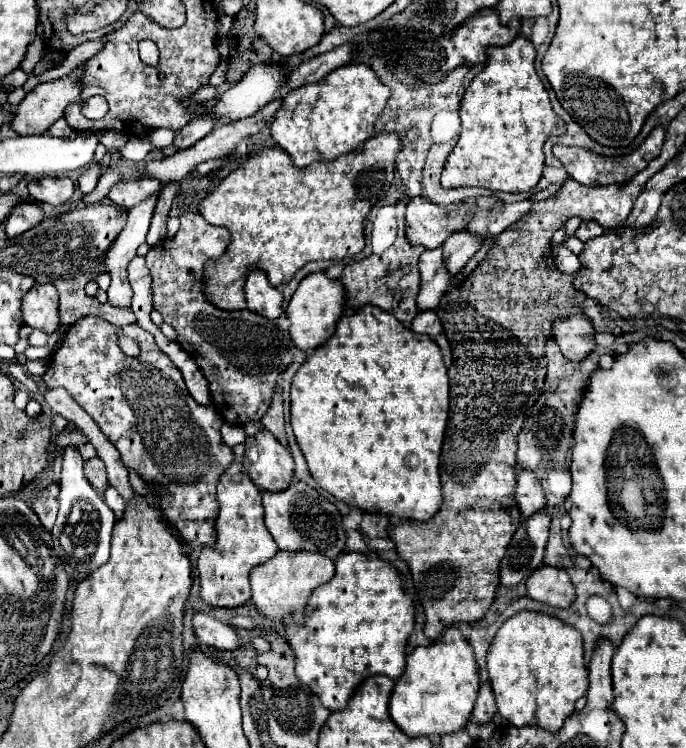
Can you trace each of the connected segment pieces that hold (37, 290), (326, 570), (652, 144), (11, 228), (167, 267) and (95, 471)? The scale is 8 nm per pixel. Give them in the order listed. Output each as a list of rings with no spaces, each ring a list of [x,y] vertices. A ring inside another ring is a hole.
[[[34,284],[22,298],[24,322],[52,334],[58,328],[58,290],[52,284]]]
[[[278,550],[268,562],[254,566],[250,572],[252,602],[262,614],[272,622],[282,622],[290,612],[294,612],[294,622],[302,624],[302,608],[308,602],[310,592],[328,582],[334,576],[334,560],[320,552],[286,552]]]
[[[658,126],[650,132],[650,136],[630,154],[624,156],[616,156],[616,158],[608,158],[602,154],[596,154],[588,148],[580,148],[580,146],[554,146],[554,156],[564,164],[566,172],[570,174],[570,178],[574,178],[576,182],[584,184],[584,186],[606,186],[606,184],[624,184],[628,182],[634,174],[642,172],[650,160],[654,160],[660,154],[664,142],[664,128]]]
[[[20,202],[12,208],[12,212],[6,220],[6,234],[18,236],[20,232],[34,228],[42,220],[44,220],[44,210],[42,210],[40,202]]]
[[[182,212],[180,214],[180,230],[174,238],[164,238],[160,244],[152,246],[146,254],[146,266],[152,274],[152,294],[154,294],[154,310],[158,310],[166,324],[176,330],[178,344],[196,360],[198,368],[206,376],[210,384],[210,394],[214,408],[222,416],[222,420],[230,424],[244,424],[246,420],[260,420],[272,400],[276,380],[284,372],[284,368],[292,362],[292,354],[288,350],[290,336],[280,330],[272,320],[254,314],[250,310],[222,310],[214,306],[204,294],[204,266],[210,260],[220,260],[224,250],[230,244],[230,232],[222,226],[208,224],[198,212]]]
[[[94,456],[94,458],[90,458],[90,460],[84,460],[84,474],[86,474],[88,482],[102,494],[104,488],[108,486],[104,462],[102,462],[98,456]]]

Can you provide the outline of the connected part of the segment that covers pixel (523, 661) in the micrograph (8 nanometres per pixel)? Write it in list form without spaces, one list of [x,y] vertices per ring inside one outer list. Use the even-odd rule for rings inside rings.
[[[522,610],[510,616],[496,632],[486,660],[498,714],[518,728],[538,726],[548,732],[560,730],[562,722],[574,712],[574,702],[588,688],[580,632],[542,612]]]

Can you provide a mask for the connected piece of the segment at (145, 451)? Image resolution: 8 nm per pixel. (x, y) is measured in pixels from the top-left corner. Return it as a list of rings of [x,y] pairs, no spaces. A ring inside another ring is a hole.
[[[84,316],[70,326],[60,348],[50,358],[50,368],[40,380],[46,384],[48,390],[68,390],[68,394],[94,418],[106,438],[112,440],[112,444],[118,448],[126,468],[136,470],[146,484],[166,486],[166,492],[170,496],[160,500],[160,506],[164,506],[164,516],[192,548],[200,550],[204,544],[212,544],[214,520],[218,512],[216,482],[222,476],[224,468],[228,468],[228,464],[234,460],[234,454],[220,436],[222,420],[216,410],[198,404],[190,396],[180,370],[156,346],[150,332],[142,330],[136,322],[128,326],[114,326],[100,316]],[[122,336],[138,342],[138,356],[126,356],[122,352],[122,348],[118,346],[118,338]]]

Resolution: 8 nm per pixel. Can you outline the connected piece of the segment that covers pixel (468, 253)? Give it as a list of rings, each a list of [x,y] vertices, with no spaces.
[[[468,230],[452,232],[444,242],[444,262],[448,272],[456,274],[458,270],[462,270],[464,264],[480,250],[480,246],[482,246],[482,236]]]

